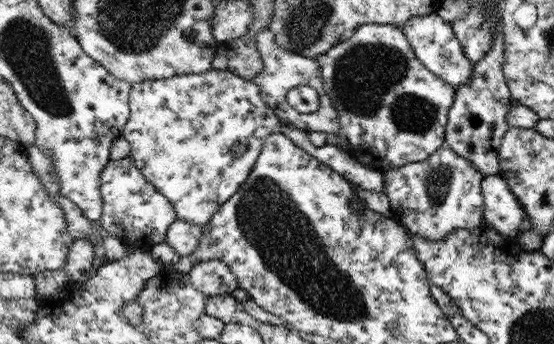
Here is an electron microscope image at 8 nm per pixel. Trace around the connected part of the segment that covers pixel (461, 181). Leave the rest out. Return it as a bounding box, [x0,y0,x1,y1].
[380,148,485,241]

